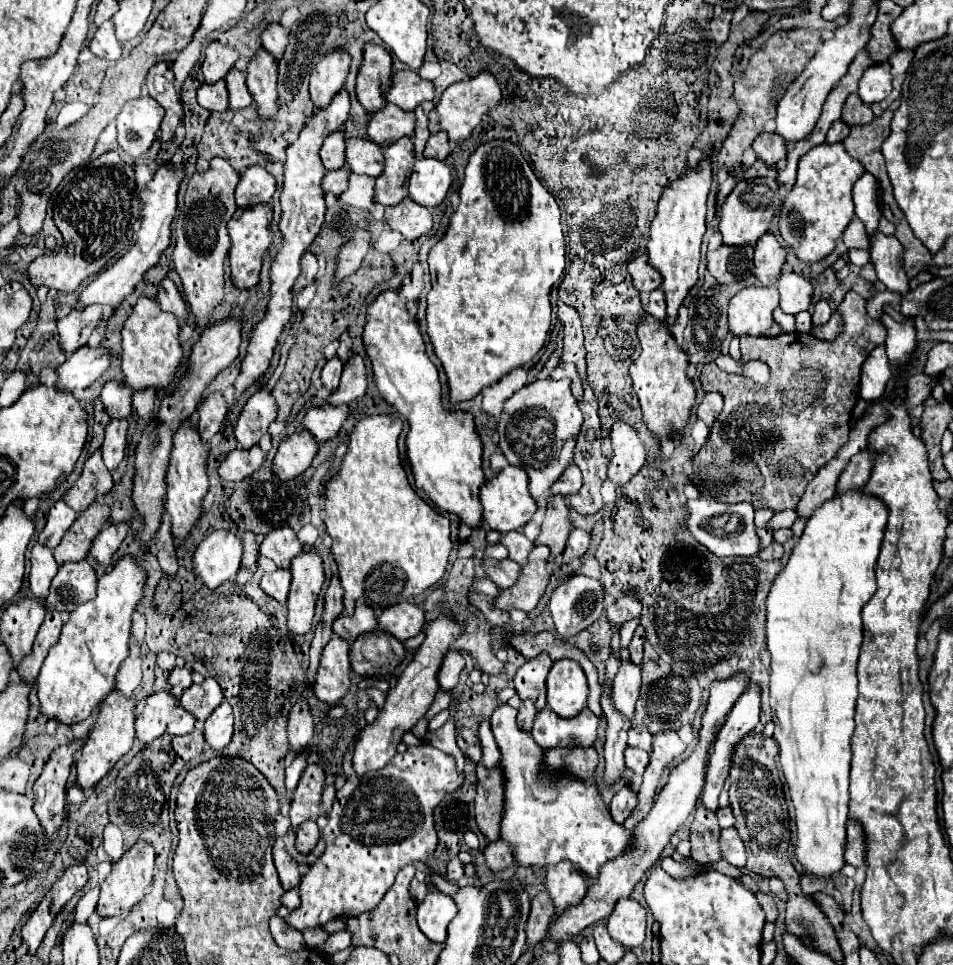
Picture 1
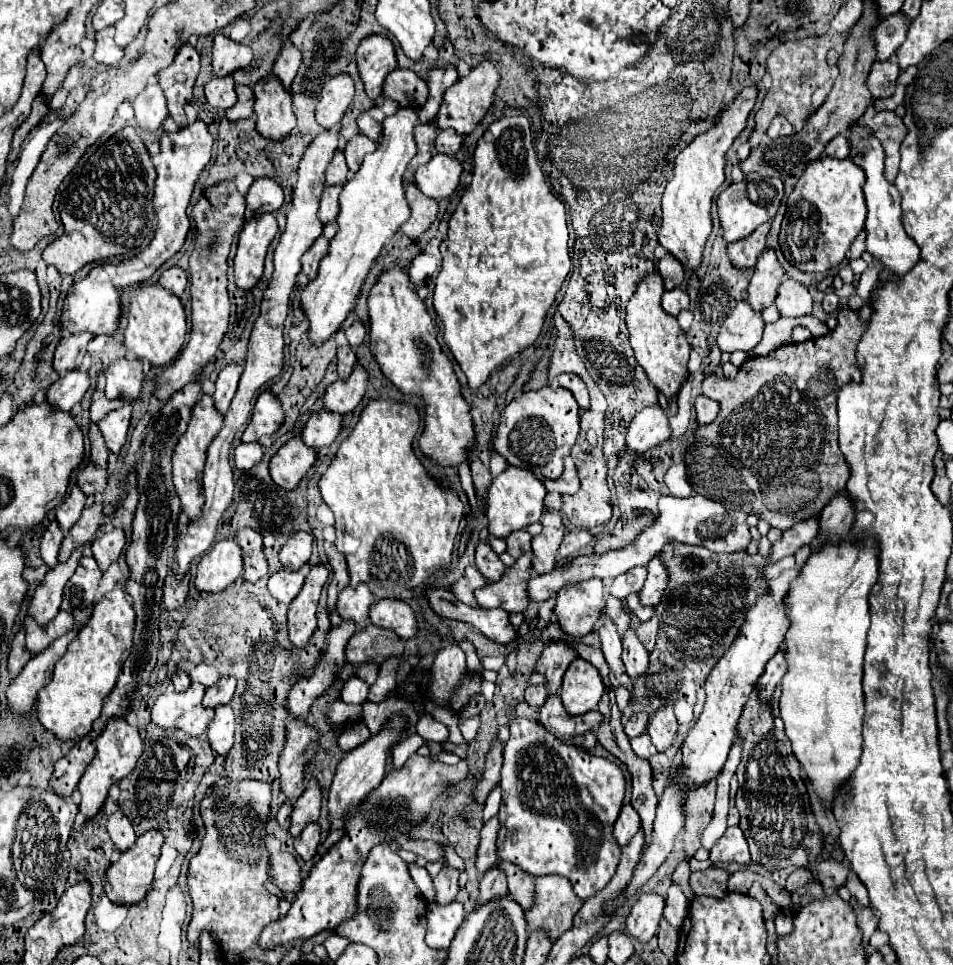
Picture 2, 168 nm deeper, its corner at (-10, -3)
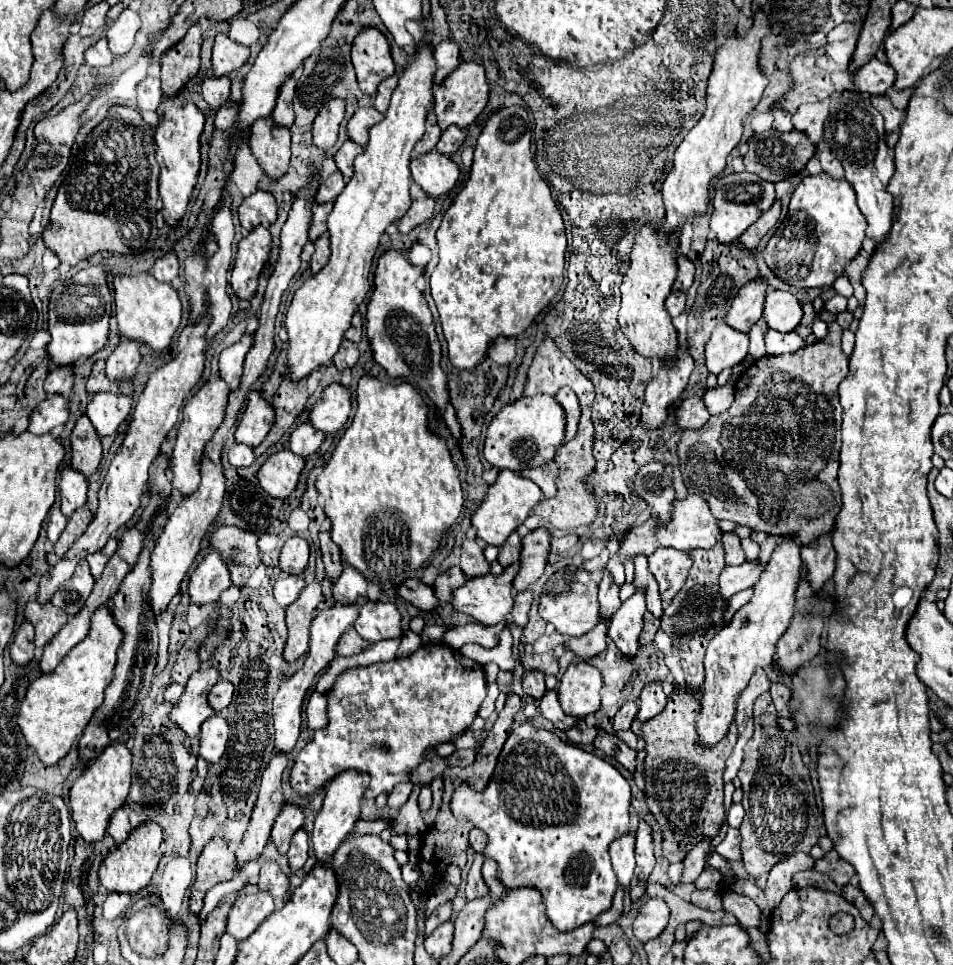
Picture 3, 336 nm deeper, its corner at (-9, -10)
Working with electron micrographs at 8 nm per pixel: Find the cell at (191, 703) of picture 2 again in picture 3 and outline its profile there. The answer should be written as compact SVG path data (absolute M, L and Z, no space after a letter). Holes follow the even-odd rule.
M215 668L199 670L189 678L183 696L173 704L169 718L187 736L199 736L201 724L215 714L215 710L207 704L207 694L217 682L219 672Z

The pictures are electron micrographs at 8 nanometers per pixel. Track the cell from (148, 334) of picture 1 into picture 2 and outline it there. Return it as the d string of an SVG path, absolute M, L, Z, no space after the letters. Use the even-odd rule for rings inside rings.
M174 265L160 275L158 283L162 287L146 285L146 283L130 287L130 311L128 311L128 327L124 331L124 345L134 357L142 361L146 359L150 365L162 367L172 363L172 359L178 355L180 347L184 345L186 329L188 329L184 305L178 299L186 289L186 281L188 281L186 273L178 265Z

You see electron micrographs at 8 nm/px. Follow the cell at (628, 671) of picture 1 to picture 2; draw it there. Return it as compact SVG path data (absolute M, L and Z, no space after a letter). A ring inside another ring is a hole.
M628 627L622 633L622 645L624 645L622 661L626 665L628 675L634 679L636 675L640 675L640 673L644 673L648 669L648 651L640 643L640 639L636 637L636 631L632 627Z

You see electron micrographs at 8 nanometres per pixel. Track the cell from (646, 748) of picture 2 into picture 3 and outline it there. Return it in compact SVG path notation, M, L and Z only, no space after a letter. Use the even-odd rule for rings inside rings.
M625 730L625 732L617 732L617 736L629 746L629 748L633 748L633 750L645 750L645 740L643 738L639 738L639 736L635 736L631 730Z

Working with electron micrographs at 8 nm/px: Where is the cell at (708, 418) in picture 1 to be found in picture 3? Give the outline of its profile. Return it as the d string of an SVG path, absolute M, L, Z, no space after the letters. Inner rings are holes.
M691 396L691 398L685 398L683 404L679 406L677 410L677 424L681 428L689 428L689 430L697 430L697 428L703 428L705 422L709 420L709 410L707 406L703 404L701 398L697 396Z

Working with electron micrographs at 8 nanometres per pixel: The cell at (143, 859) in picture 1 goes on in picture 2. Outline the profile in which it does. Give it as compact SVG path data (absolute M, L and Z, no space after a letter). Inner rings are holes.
M150 829L144 835L140 835L136 839L136 843L130 849L126 849L116 863L108 865L104 891L110 897L110 901L122 903L122 905L134 905L134 903L138 903L138 901L144 899L144 895L148 891L148 885L154 879L154 865L156 865L156 861L160 857L162 843L164 843L162 831L160 829Z

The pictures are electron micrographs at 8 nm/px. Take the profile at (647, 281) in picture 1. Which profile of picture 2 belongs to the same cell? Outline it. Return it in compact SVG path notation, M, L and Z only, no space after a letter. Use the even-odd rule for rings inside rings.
M666 253L662 259L658 259L658 271L664 277L664 287L666 289L680 287L680 283L686 277L686 271L684 271L682 263L676 257L672 257L672 253Z

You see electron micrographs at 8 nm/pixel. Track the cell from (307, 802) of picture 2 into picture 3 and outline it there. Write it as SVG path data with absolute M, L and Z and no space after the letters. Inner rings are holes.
M285 804L285 808L281 810L281 814L277 816L275 820L275 826L271 830L271 840L277 844L279 852L281 854L287 854L289 850L289 842L291 842L291 836L303 828L303 822L305 822L305 814L299 806L295 804Z

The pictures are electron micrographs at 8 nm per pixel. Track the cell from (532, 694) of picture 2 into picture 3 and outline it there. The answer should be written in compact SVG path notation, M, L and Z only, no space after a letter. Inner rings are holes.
M533 670L533 672L525 672L525 678L523 678L523 688L525 688L525 692L531 696L531 698L535 698L535 700L539 700L543 694L545 694L545 680L543 680L543 672L541 670Z

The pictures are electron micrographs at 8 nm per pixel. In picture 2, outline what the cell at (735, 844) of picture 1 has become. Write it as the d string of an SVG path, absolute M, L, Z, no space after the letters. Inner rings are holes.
M728 827L726 833L718 839L718 843L710 849L710 859L708 861L696 861L688 859L690 871L702 871L708 869L716 861L734 861L734 863L750 863L750 853L748 853L748 843L740 827Z

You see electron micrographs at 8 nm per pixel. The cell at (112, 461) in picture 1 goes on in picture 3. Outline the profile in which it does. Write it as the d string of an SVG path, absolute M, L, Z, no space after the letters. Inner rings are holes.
M95 394L89 400L87 416L95 426L99 438L115 436L119 426L127 420L131 410L131 398L115 394Z

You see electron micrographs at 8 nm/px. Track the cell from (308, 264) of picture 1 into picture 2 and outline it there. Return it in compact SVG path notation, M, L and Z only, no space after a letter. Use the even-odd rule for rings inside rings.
M320 235L314 245L304 253L302 257L302 271L308 275L308 279L314 279L318 273L318 265L324 259L324 255L328 253L328 239L324 235Z

